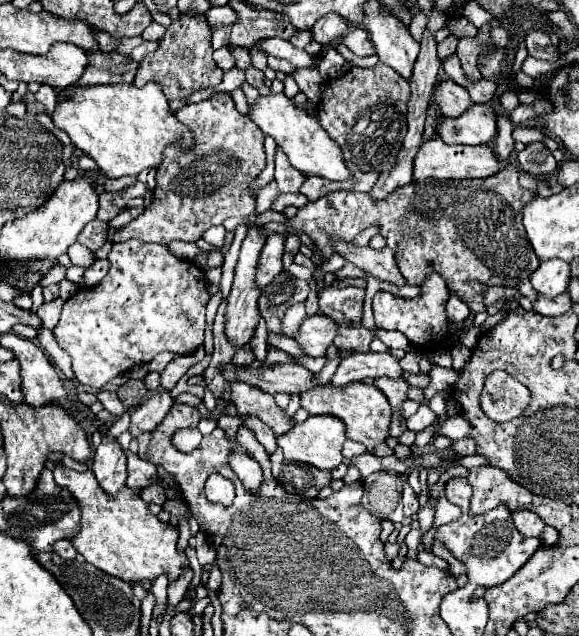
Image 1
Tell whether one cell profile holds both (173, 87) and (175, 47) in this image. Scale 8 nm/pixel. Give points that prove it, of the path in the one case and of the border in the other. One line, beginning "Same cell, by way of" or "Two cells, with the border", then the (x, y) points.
Same cell, by way of (175, 67)

